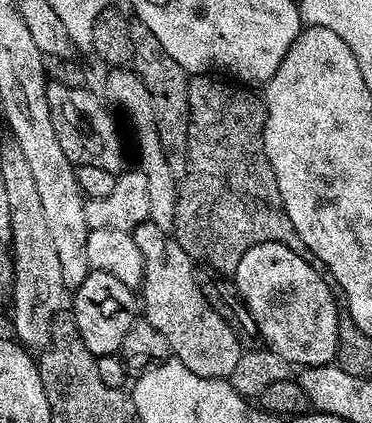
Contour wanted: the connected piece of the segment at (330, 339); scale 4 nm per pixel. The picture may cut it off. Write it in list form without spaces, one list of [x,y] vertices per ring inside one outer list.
[[[260,243],[244,251],[232,285],[241,304],[256,319],[265,348],[280,359],[292,367],[305,367],[329,365],[337,358],[340,305],[334,302],[331,282],[306,257],[280,243]]]

